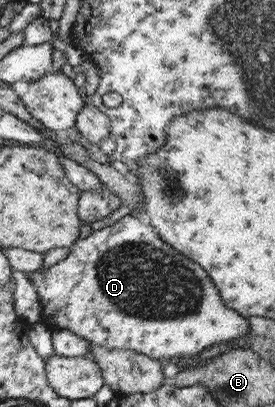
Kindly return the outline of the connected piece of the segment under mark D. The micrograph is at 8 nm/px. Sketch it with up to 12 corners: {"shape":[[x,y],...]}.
{"shape":[[126,214],[25,273],[40,319],[162,362],[249,322]]}

